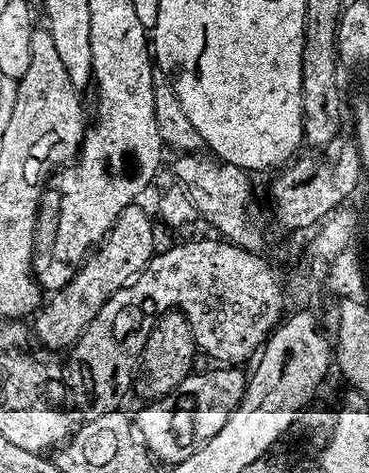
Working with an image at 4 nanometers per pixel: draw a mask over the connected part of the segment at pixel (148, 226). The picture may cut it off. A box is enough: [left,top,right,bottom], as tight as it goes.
[33,202,157,352]

